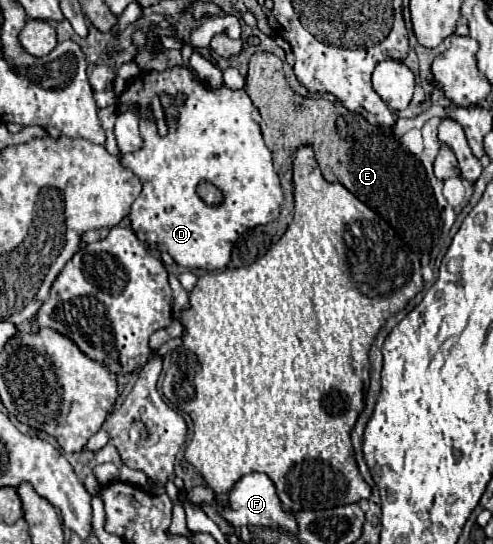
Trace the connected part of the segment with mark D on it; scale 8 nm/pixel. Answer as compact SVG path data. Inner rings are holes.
M177 65L167 71L151 71L139 75L119 97L119 111L145 111L151 107L155 97L169 95L177 101L177 123L167 135L159 135L155 121L141 119L141 137L143 147L131 155L123 155L121 163L129 167L143 185L141 195L131 205L131 229L143 243L157 243L163 251L167 251L177 265L185 269L205 269L215 271L223 269L231 259L231 249L237 237L257 225L265 225L279 217L279 207L283 201L283 191L279 177L273 169L271 151L267 149L261 131L259 131L259 111L251 103L249 95L241 91L231 91L225 85L219 89L205 87L199 79L193 77L193 71L187 65ZM199 181L211 181L217 185L225 201L221 207L207 207L195 193Z

